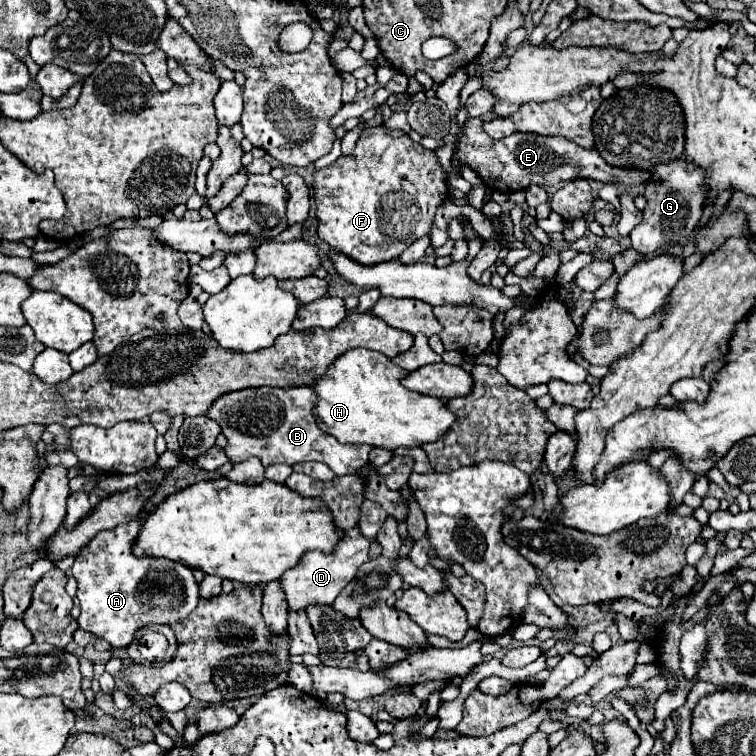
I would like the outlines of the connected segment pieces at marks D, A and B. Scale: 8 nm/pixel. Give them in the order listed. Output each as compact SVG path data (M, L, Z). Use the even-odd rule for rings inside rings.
M357 527L351 531L345 531L343 539L339 541L339 545L331 555L323 555L319 551L305 553L299 565L285 571L283 577L279 579L279 587L285 593L285 601L289 609L301 611L301 609L307 609L309 605L331 605L365 561L369 561L369 541L361 535Z
M141 511L133 521L97 533L81 549L71 567L71 575L79 583L79 627L103 637L111 647L127 647L135 631L145 625L173 625L183 621L199 603L199 583L187 565L169 559L137 557L133 553L141 521L147 517L149 511Z
M255 387L219 397L207 415L221 425L223 435L227 437L225 453L231 463L241 463L249 457L259 457L265 467L275 463L295 465L303 461L321 461L335 475L355 473L367 463L371 447L343 445L333 435L321 431L313 417L315 403L317 393L313 387Z

